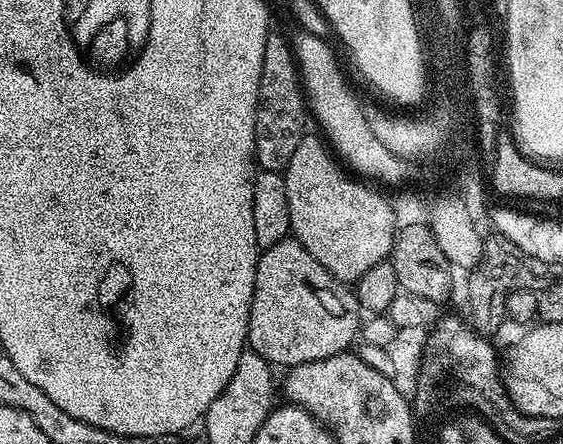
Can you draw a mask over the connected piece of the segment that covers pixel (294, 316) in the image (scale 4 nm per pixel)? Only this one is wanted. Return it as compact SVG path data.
M285 239L274 243L274 247L263 250L256 259L256 278L254 279L254 295L250 303L250 319L248 320L248 343L247 348L253 353L262 355L262 359L266 359L268 364L273 367L291 367L301 365L302 363L314 363L318 359L328 359L330 355L338 355L345 351L351 350L352 340L357 339L362 328L362 310L355 292L345 282L339 281L334 275L330 275L330 271L326 271L326 267L322 267L322 263L318 263L318 259L314 259L314 255L310 255L310 251L306 251L306 247L302 247L302 243L295 239Z

